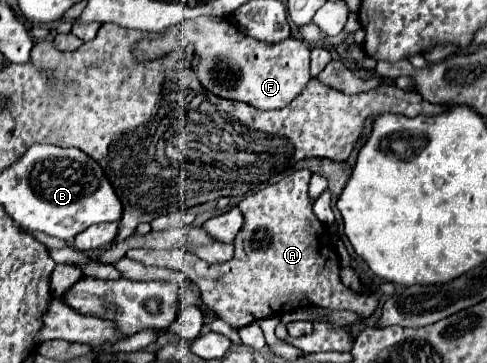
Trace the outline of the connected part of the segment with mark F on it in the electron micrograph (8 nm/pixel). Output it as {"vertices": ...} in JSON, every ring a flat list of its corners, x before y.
{"vertices":[[206,16,170,28,170,32,162,36,162,40,157,38,139,41,136,44,136,54,140,60,148,60,160,56,162,52,170,52,180,46,184,48,190,42,196,50,194,70,198,72,198,78,204,84,204,88,222,98,248,102,260,110,284,108,298,94,302,94,302,90,312,80,308,62,310,48,302,40,288,38,278,44,266,44,256,38,248,38,230,22]]}

